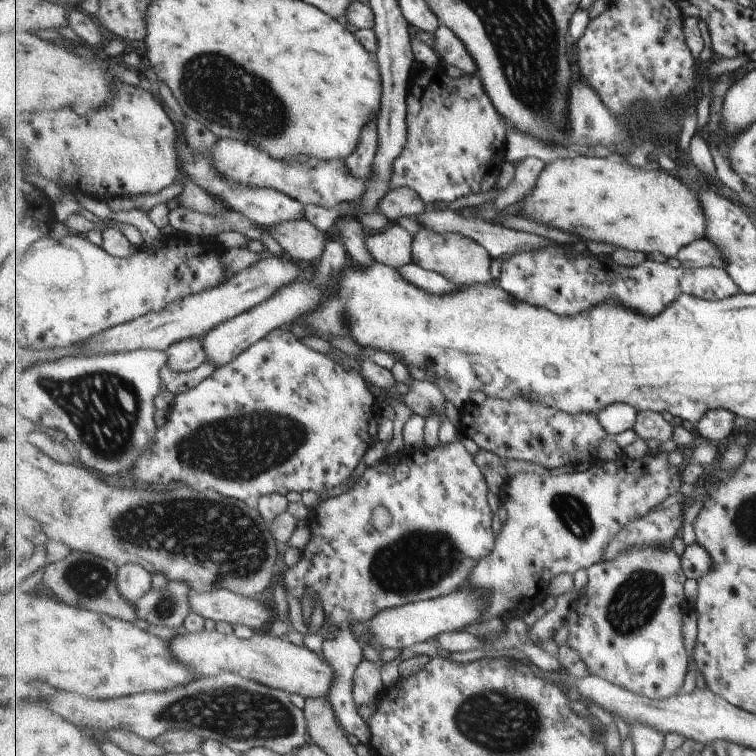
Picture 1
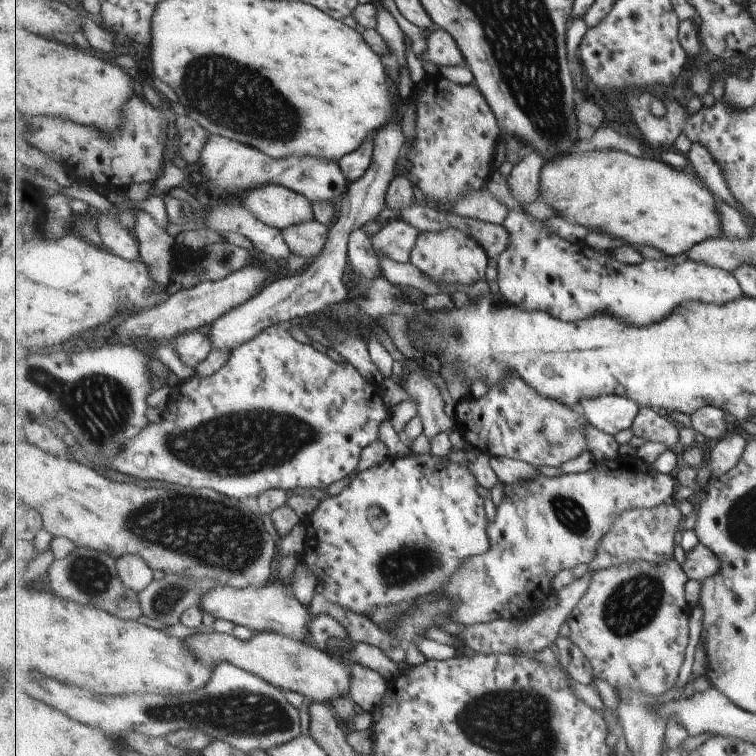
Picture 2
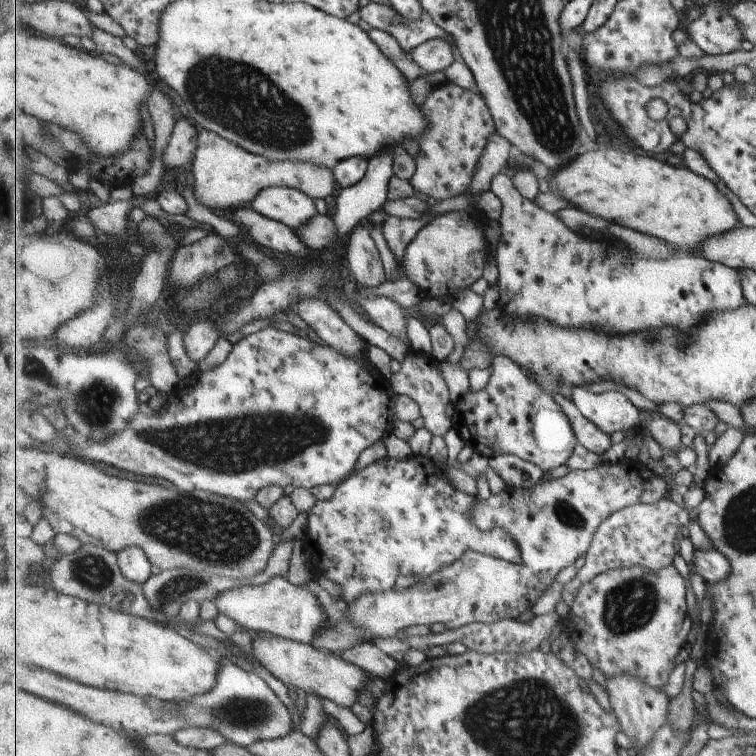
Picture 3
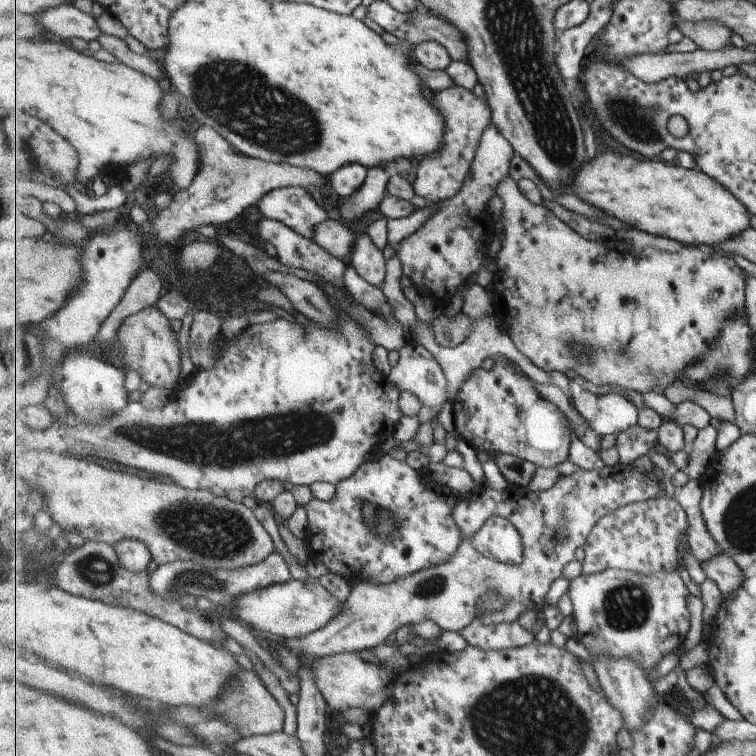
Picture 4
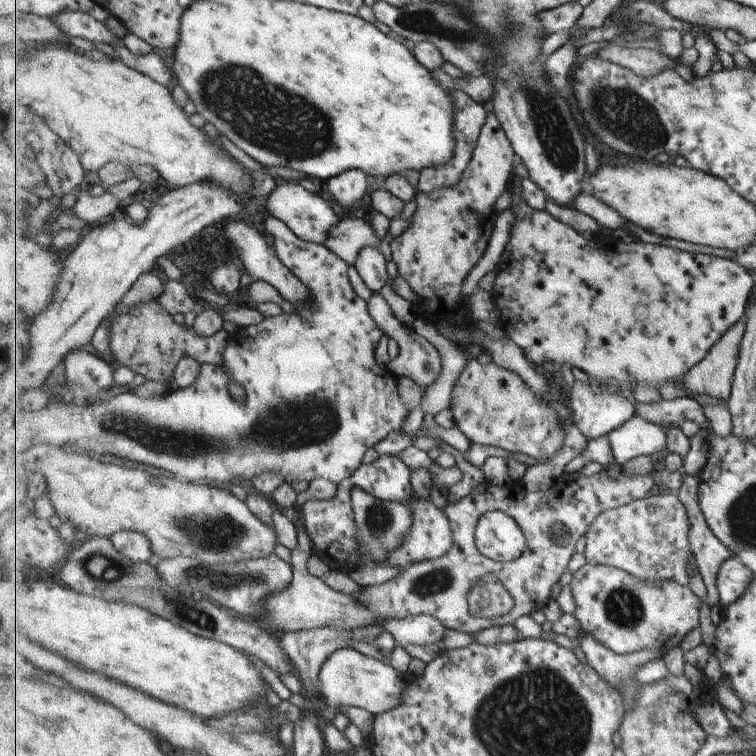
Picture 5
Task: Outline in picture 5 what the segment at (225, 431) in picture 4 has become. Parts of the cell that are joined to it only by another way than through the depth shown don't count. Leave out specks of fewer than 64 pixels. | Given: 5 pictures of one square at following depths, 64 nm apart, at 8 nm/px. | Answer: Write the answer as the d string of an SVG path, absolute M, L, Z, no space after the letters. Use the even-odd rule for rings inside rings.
M279 221L279 228L283 228L283 258L282 261L285 266L289 268L293 274L296 274L300 281L307 282L307 286L313 291L315 298L311 298L311 306L307 304L307 308L303 306L295 306L294 309L299 308L299 314L282 313L274 317L267 317L256 325L239 326L235 333L231 336L227 348L224 350L222 365L204 364L200 365L198 377L186 388L177 389L163 397L149 398L141 400L141 398L131 395L129 393L121 393L113 400L110 400L106 405L85 404L77 405L68 396L62 402L48 404L48 408L43 410L36 424L38 432L38 444L49 444L57 447L68 446L83 442L84 449L92 450L96 454L114 454L122 458L129 459L133 462L140 462L141 464L148 464L155 468L163 468L172 472L177 478L187 481L189 483L203 483L208 484L210 487L223 488L228 490L231 483L236 483L245 488L251 487L255 477L261 475L265 471L270 473L279 473L287 480L294 481L307 481L311 482L316 478L326 478L332 480L335 484L343 482L349 478L357 469L363 465L363 456L367 454L367 450L375 446L377 442L381 442L388 432L401 432L404 422L407 421L408 406L400 395L400 388L398 387L399 380L397 377L390 374L390 369L381 368L375 360L375 348L381 340L384 332L382 328L375 322L372 314L368 309L368 302L363 300L355 294L347 270L349 270L349 263L345 262L340 256L337 256L329 247L322 244L306 241L304 238L297 236L283 222ZM307 346L307 348L305 348ZM319 350L321 350L321 360L319 360ZM321 362L321 366L319 366ZM231 382L239 383L245 390L244 402L237 402L231 392L229 386ZM66 399L70 399L71 407L64 406Z

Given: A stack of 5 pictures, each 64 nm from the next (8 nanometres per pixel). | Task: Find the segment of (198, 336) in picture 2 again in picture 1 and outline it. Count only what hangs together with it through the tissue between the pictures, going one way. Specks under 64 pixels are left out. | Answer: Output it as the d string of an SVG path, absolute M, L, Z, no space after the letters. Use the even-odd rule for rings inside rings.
M203 338L185 339L167 350L169 368L173 372L191 372L206 362Z

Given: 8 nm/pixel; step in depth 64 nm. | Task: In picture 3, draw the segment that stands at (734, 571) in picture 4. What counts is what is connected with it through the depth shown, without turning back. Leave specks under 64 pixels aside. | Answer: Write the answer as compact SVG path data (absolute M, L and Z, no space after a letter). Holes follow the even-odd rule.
M715 548L694 551L692 570L701 575L707 584L716 583L729 576L732 571L729 559Z

